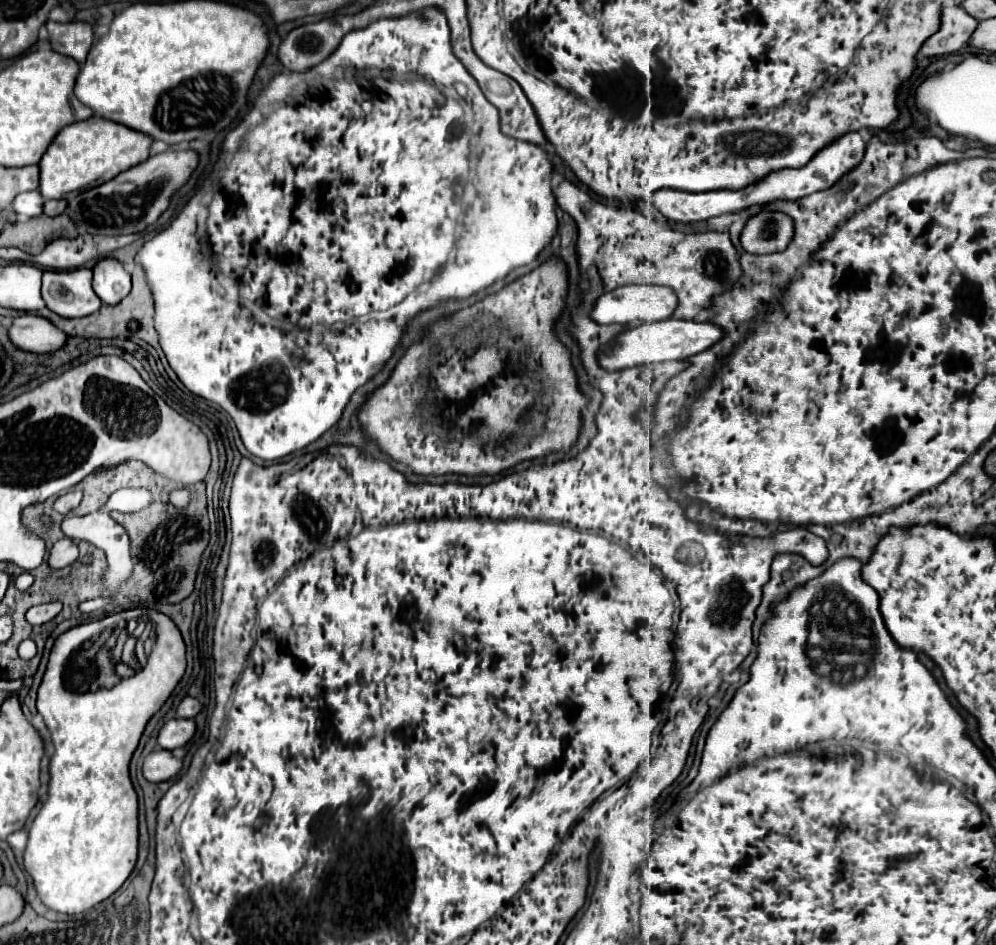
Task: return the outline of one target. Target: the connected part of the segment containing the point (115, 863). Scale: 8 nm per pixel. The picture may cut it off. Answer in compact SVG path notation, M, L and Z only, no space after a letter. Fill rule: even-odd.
M135 607L113 613L99 621L77 625L65 631L55 641L49 655L47 671L37 691L37 711L43 715L55 745L55 755L51 757L49 763L49 775L51 775L49 799L43 803L39 815L35 817L29 829L29 843L23 857L25 869L33 877L35 889L47 907L67 915L83 913L95 907L97 903L101 903L103 899L107 899L109 895L113 895L131 875L137 861L139 801L133 783L129 783L129 763L149 719L169 699L169 695L181 681L185 669L187 669L187 657L185 657L185 643L181 631L171 621L171 617L153 609ZM141 617L147 617L157 625L157 641L147 659L147 665L137 675L121 679L119 683L111 685L111 677L99 677L101 671L91 671L81 667L79 659L81 655L85 657L87 647L93 647L97 635L116 628L119 619L129 621Z

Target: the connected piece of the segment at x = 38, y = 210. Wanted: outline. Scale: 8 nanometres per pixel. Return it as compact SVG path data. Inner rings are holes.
M29 191L15 197L13 209L21 217L39 217L43 213L43 203L45 199L41 197L39 191Z

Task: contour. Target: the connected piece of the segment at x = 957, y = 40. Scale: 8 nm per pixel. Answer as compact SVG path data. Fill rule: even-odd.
M945 5L943 17L941 17L941 29L921 47L921 55L941 57L941 55L949 55L967 47L977 25L979 21L973 19L963 7Z

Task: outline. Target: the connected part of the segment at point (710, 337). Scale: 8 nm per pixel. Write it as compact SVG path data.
M673 317L665 321L657 321L657 323L643 323L615 337L611 345L605 345L605 349L601 351L601 365L605 369L617 371L625 367L651 365L659 361L687 359L713 347L721 337L723 337L723 329L711 323L697 323L697 321L685 321L685 319L673 319Z

